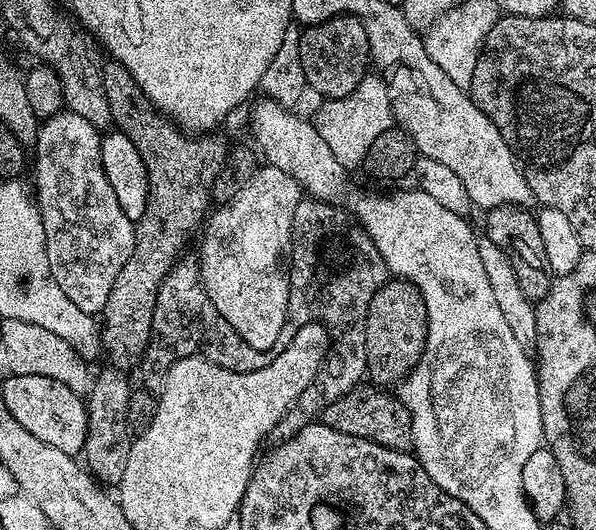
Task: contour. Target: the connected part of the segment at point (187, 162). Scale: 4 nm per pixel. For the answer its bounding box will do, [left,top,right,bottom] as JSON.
[101,60,229,372]

